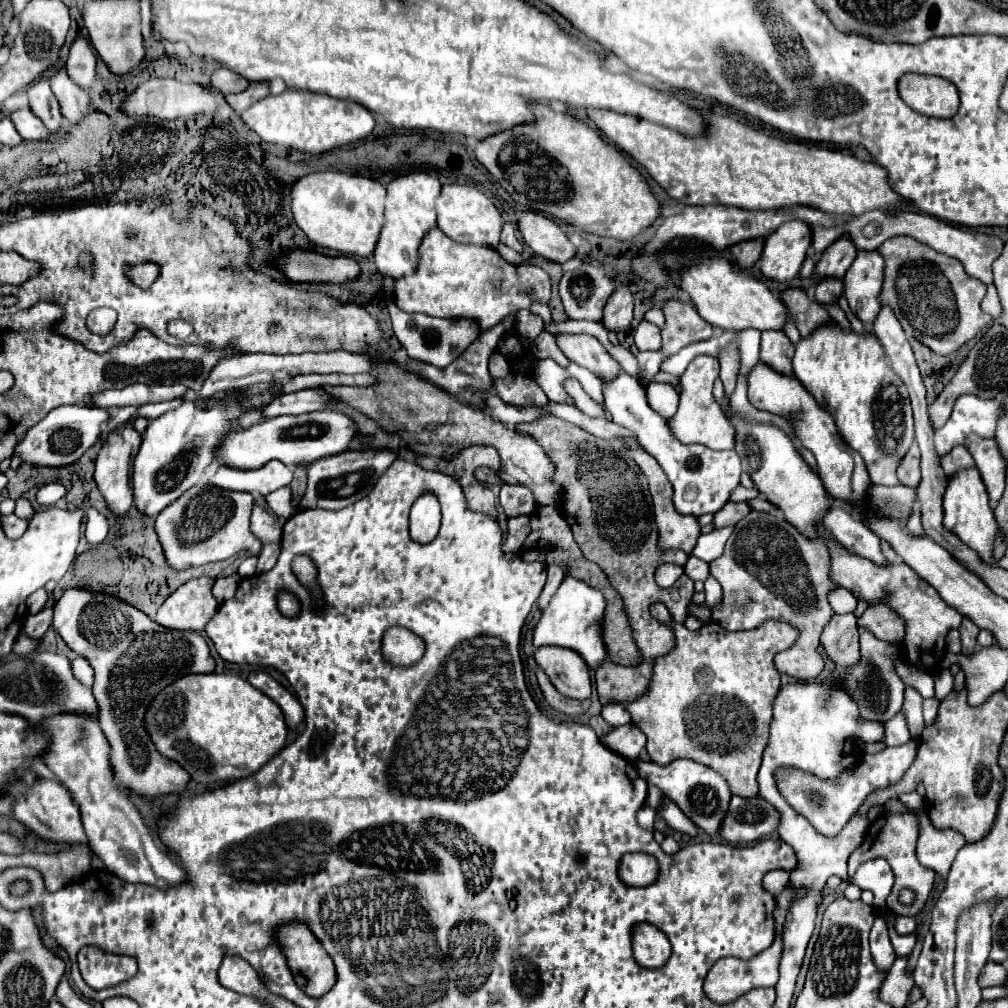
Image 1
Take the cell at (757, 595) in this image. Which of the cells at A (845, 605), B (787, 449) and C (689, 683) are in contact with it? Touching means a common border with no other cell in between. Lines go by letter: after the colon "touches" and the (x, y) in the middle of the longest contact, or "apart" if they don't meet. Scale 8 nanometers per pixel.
A: touches (829, 601)
B: touches (794, 527)
C: touches (759, 626)

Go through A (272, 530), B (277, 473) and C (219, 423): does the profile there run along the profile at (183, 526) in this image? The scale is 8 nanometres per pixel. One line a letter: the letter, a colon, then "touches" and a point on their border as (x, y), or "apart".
A: touches (251, 529)
B: touches (231, 489)
C: touches (176, 498)

